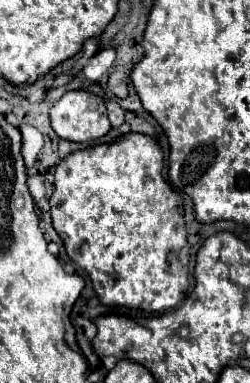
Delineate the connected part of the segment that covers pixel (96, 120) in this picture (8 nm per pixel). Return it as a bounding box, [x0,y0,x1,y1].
[50,90,112,142]

